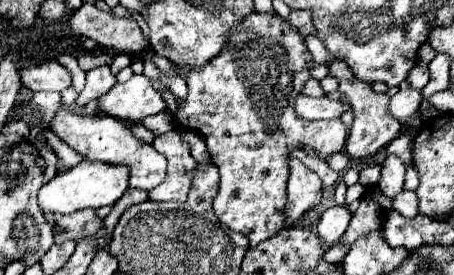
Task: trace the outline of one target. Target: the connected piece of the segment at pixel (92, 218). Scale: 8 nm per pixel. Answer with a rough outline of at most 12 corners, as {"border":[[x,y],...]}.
{"border":[[95,210],[53,214],[55,242],[97,236],[103,218]]}

